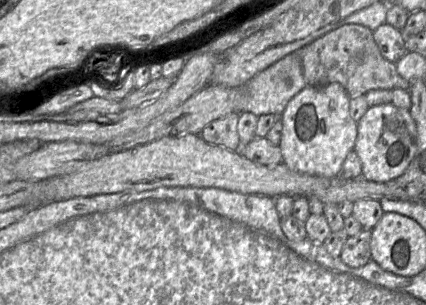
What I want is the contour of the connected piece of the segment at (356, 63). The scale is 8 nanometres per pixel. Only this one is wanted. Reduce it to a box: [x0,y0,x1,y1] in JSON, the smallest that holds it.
[301,24,410,97]

